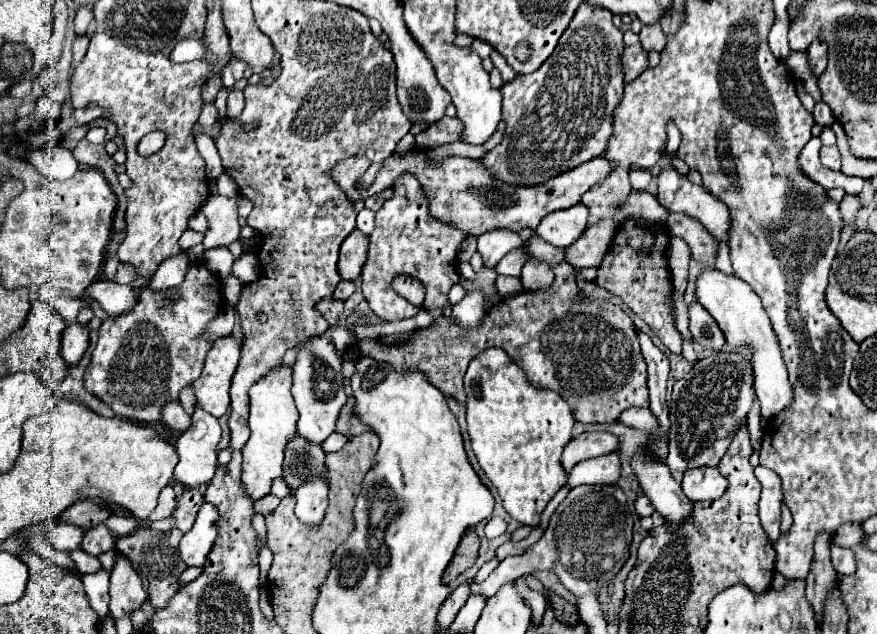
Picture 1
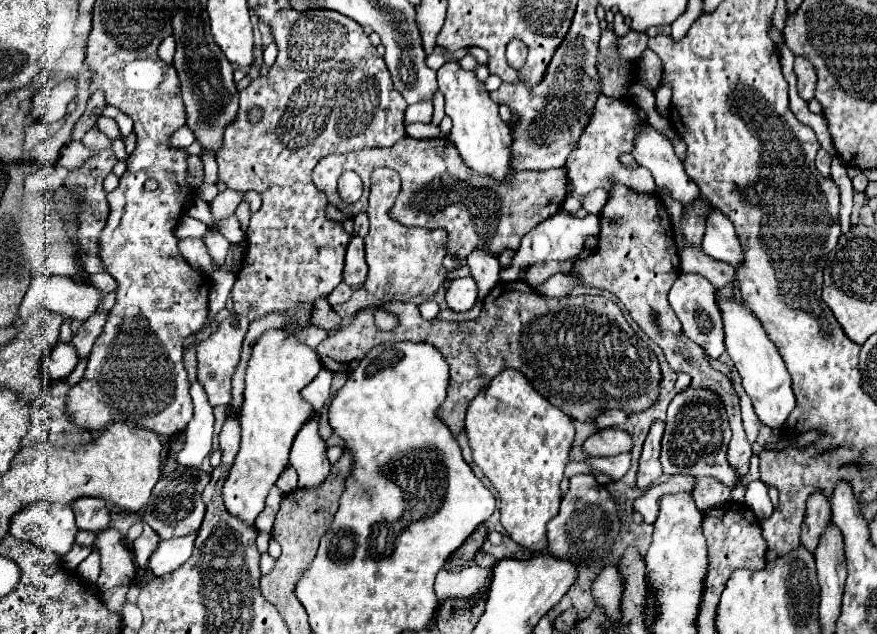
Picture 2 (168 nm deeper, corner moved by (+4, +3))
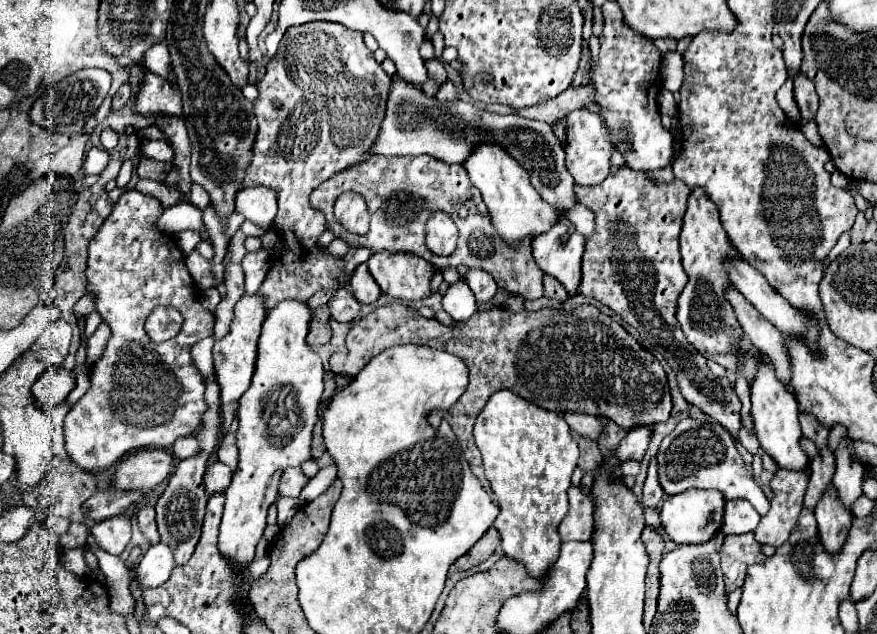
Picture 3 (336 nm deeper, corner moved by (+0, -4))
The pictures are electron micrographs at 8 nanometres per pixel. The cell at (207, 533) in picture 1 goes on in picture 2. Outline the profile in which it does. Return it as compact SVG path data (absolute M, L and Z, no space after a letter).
M195 532L193 536L183 536L183 538L169 538L161 540L157 548L153 550L147 570L153 576L163 576L173 570L177 570L193 552L193 542L195 542Z

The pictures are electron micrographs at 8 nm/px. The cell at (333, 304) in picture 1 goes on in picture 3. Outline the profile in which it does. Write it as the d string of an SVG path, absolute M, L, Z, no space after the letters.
M321 307L313 313L313 319L309 323L309 335L307 343L309 345L325 345L331 341L331 327L329 327L329 311L327 307Z

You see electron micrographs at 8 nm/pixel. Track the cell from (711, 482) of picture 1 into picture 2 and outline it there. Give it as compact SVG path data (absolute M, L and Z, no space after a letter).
M697 478L697 486L693 490L693 500L701 508L701 512L705 512L707 508L711 510L711 508L719 508L719 506L727 504L731 500L731 490L723 488L715 480Z

